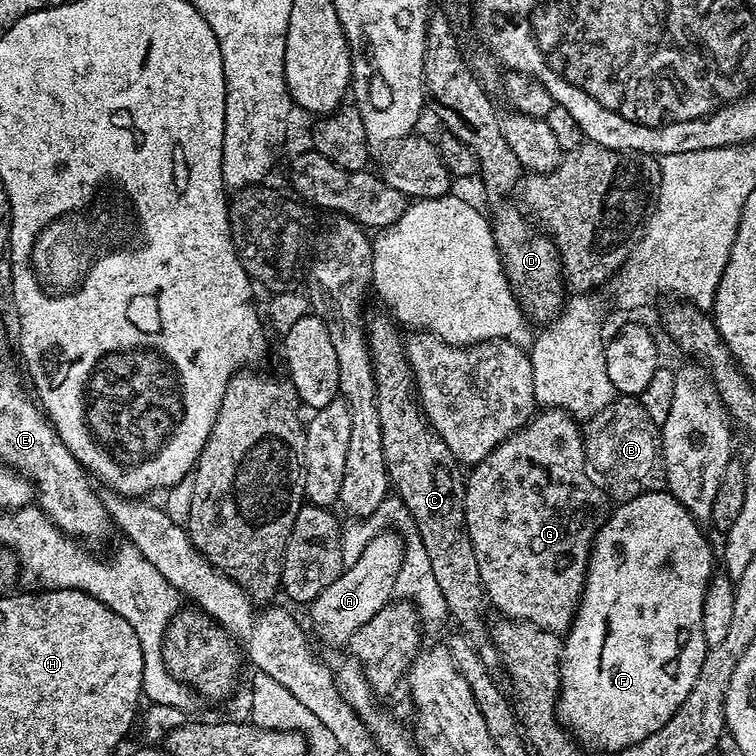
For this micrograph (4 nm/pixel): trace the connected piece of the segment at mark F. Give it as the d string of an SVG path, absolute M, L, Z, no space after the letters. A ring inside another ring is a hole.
M667 490L647 492L633 500L626 500L615 505L616 509L607 513L603 524L596 530L596 541L592 543L592 556L588 559L588 573L584 583L584 593L580 596L580 605L576 607L576 616L572 627L568 629L562 640L560 650L560 700L556 704L556 714L560 723L576 737L581 745L589 749L601 748L604 752L619 754L626 746L634 746L642 738L654 734L654 730L662 730L666 722L686 702L686 694L690 694L690 686L694 686L694 678L698 678L698 670L702 670L702 662L708 653L708 646L702 634L702 608L708 583L714 575L712 568L712 548L704 537L701 525L682 506L672 493Z

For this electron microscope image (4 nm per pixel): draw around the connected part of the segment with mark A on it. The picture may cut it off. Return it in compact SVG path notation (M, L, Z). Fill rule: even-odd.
M395 531L378 533L357 560L347 565L344 573L334 578L334 582L330 582L330 586L326 586L326 590L322 590L322 594L312 601L310 611L317 630L328 640L341 646L347 645L354 630L370 622L370 618L374 618L374 614L378 614L378 610L382 610L382 606L393 599L403 557L404 541Z

